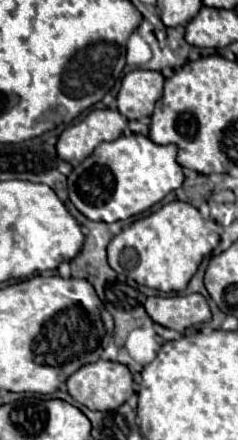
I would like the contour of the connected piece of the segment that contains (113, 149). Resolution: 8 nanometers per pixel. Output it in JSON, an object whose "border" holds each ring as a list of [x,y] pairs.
{"border":[[[122,134],[120,138],[112,142],[102,142],[96,146],[96,150],[80,162],[72,174],[68,176],[68,196],[70,202],[90,220],[94,222],[116,222],[116,220],[126,220],[130,216],[142,214],[150,210],[154,204],[158,204],[168,192],[176,190],[184,182],[182,166],[176,162],[176,146],[160,146],[154,144],[150,138],[142,134]]]}

